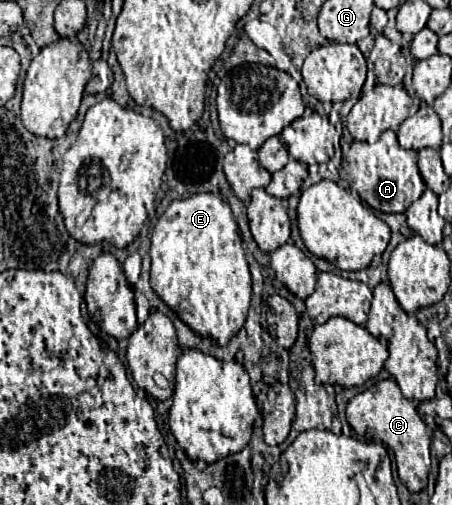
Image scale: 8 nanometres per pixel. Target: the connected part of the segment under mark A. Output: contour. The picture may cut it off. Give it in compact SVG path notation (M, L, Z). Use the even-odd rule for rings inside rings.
M385 130L375 144L353 142L342 168L343 177L351 182L351 188L361 200L381 212L405 212L427 188L418 169L417 152L403 150L393 130Z

